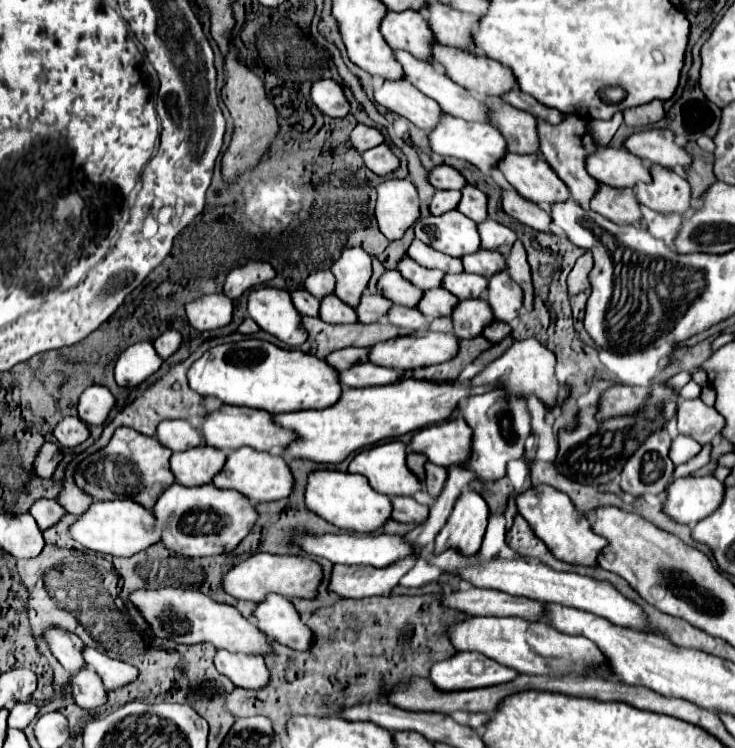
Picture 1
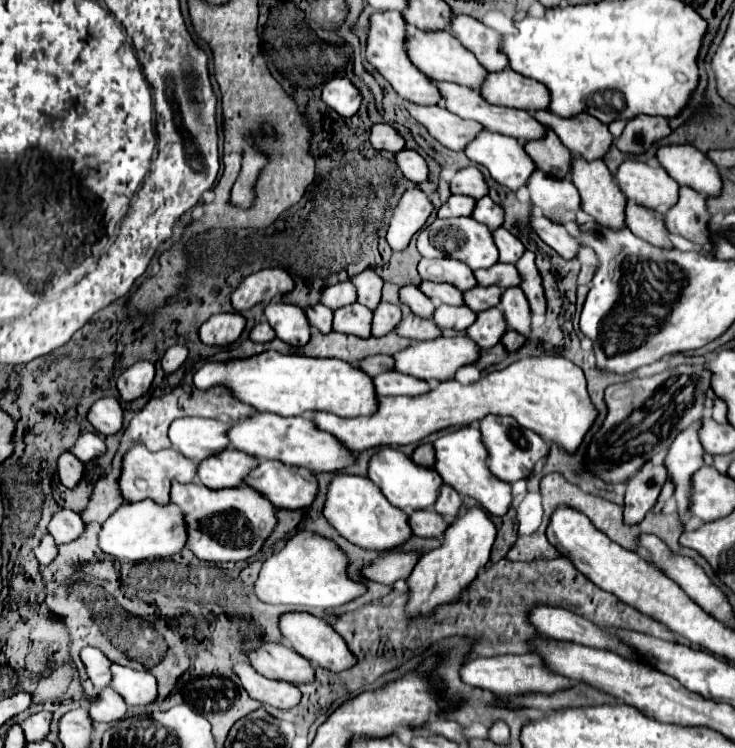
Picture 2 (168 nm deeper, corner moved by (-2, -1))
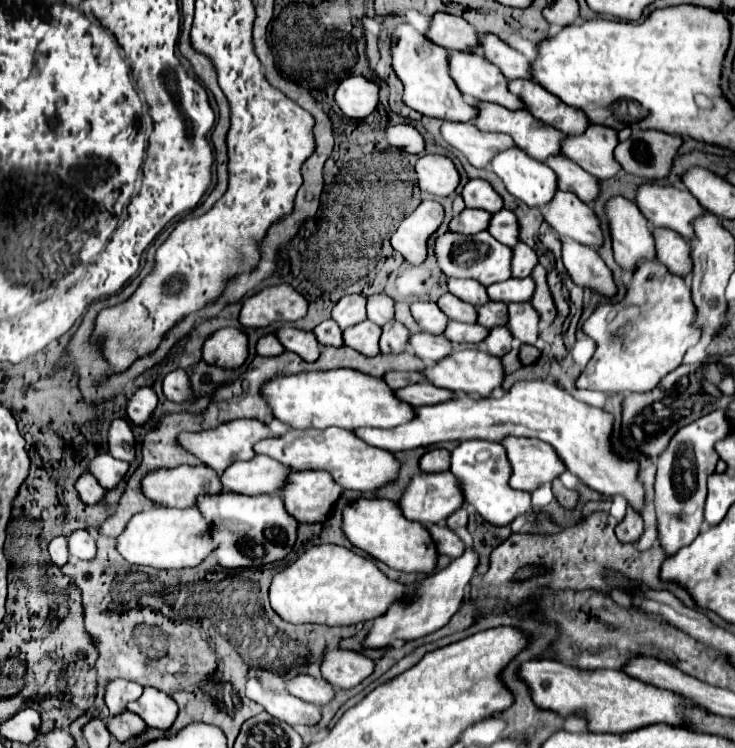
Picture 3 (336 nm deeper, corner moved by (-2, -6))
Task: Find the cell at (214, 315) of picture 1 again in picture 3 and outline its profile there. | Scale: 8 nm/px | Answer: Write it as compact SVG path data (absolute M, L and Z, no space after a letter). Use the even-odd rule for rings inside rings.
M220 328L204 342L202 356L208 364L238 368L248 358L248 336L238 328Z

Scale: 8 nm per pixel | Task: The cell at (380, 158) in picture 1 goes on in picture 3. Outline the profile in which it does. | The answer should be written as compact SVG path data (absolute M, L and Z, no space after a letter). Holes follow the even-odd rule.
M432 154L418 158L416 174L418 174L420 190L428 194L436 194L436 196L452 194L460 180L450 158L432 156Z

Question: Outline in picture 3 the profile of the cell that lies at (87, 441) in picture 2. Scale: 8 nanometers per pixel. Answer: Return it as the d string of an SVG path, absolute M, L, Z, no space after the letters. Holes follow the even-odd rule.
M108 452L94 456L94 460L90 460L90 464L88 464L88 472L104 488L114 488L122 480L122 476L126 474L126 470L128 470L128 462L116 460Z

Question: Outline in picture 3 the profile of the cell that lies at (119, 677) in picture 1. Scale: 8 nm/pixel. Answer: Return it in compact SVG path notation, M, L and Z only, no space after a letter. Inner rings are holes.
M144 686L142 696L136 702L128 704L128 710L138 714L148 726L168 730L178 714L176 702L152 686Z

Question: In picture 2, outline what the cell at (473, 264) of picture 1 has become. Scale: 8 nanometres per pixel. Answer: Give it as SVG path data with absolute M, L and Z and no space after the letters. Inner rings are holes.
M496 263L494 267L476 271L474 275L476 275L478 285L482 285L482 287L496 285L496 287L508 289L508 287L518 287L522 283L518 269L514 265L504 265L504 263Z

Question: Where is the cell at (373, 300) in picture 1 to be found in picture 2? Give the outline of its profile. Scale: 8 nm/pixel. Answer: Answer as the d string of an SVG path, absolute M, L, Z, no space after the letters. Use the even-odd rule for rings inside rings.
M380 303L378 309L374 311L374 323L372 323L372 335L374 337L384 337L396 329L400 323L402 313L398 305L392 303Z

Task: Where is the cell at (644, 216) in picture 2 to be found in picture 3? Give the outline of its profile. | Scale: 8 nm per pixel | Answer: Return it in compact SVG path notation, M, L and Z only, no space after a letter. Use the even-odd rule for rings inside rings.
M652 228L652 238L656 244L656 258L674 274L690 274L690 242L670 228Z

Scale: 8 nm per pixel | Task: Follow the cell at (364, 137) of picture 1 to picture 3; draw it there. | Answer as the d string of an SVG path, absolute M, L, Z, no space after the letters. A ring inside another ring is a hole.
M408 124L386 128L386 140L390 146L396 146L408 154L420 154L424 150L424 138Z

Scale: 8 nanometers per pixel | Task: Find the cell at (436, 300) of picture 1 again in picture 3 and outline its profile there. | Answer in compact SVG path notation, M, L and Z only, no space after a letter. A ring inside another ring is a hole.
M448 320L444 336L450 342L480 344L484 340L484 336L488 336L488 330L482 328L480 324L462 324L462 322L456 322L456 320Z

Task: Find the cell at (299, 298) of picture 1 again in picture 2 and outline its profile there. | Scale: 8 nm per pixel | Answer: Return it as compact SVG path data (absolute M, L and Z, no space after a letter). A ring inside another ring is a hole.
M322 303L308 307L306 309L306 317L310 321L312 327L316 327L320 333L330 333L332 331L332 311L328 307L324 307Z

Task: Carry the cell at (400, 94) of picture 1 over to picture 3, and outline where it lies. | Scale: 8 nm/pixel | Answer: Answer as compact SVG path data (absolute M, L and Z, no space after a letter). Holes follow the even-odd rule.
M444 122L440 134L452 148L460 150L476 168L488 168L492 156L514 146L514 140L510 136L500 132L482 132L468 122Z

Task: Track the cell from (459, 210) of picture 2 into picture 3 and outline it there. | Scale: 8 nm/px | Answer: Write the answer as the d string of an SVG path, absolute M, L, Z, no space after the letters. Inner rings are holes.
M464 208L458 216L454 216L448 224L450 230L460 232L460 234L476 234L486 230L490 220L490 212L486 210L472 210L472 208Z

